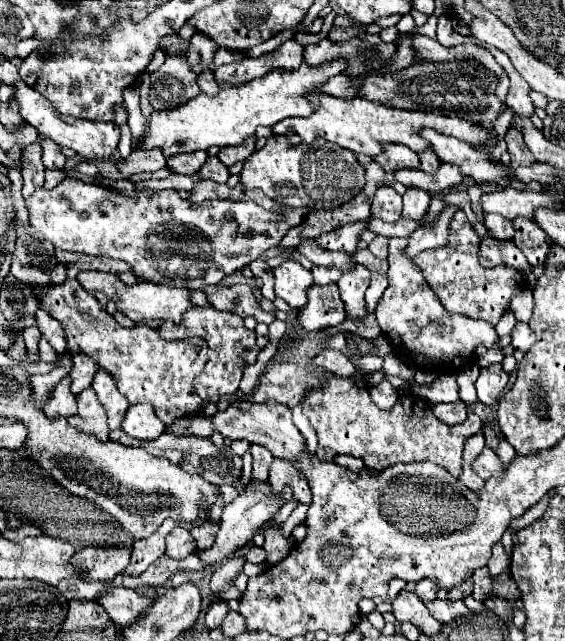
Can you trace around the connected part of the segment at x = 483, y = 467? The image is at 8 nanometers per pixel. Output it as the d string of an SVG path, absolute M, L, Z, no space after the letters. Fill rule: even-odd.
M484 447L484 451L480 453L480 457L476 457L472 467L482 479L500 477L504 473L504 463L498 459L498 455L490 447Z

